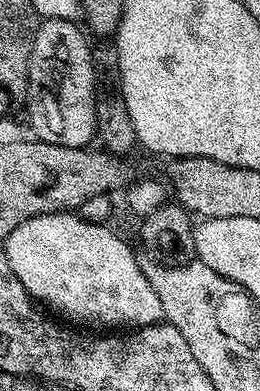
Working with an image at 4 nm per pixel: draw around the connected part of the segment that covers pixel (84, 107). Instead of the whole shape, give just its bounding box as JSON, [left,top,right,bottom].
[27,18,96,147]

